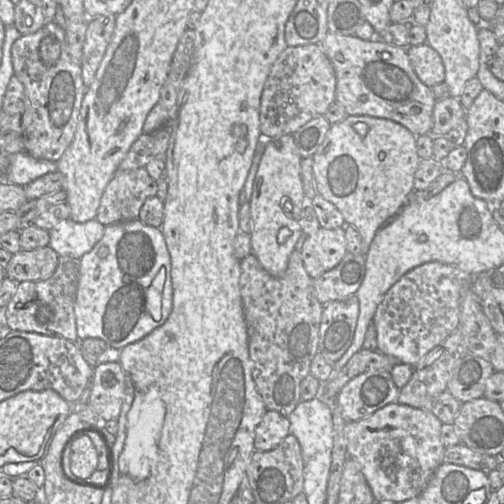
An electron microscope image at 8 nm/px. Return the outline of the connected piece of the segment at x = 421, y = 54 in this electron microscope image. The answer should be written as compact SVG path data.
M427 43L407 47L407 54L417 77L428 87L441 84L445 68L440 55Z

